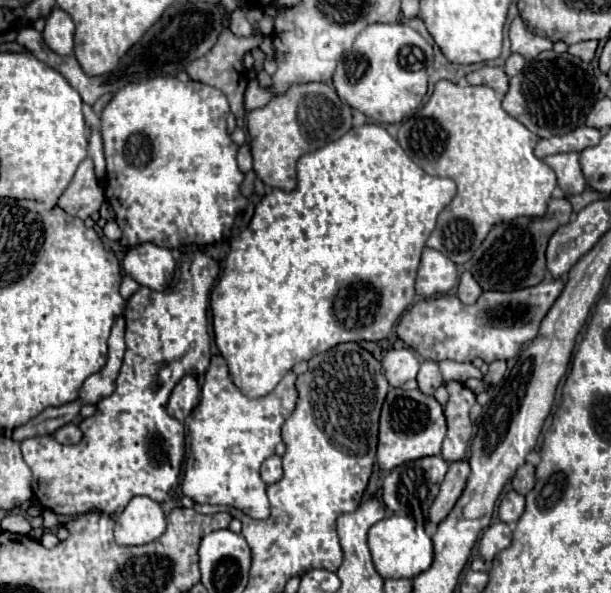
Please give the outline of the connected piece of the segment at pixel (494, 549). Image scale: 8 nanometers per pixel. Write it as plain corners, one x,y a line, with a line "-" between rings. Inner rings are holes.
498,521
498,523
492,523
484,531
484,535
480,539
480,545
478,545
478,551
484,557
484,561
490,563
510,543
512,543
512,527
502,523
502,521

